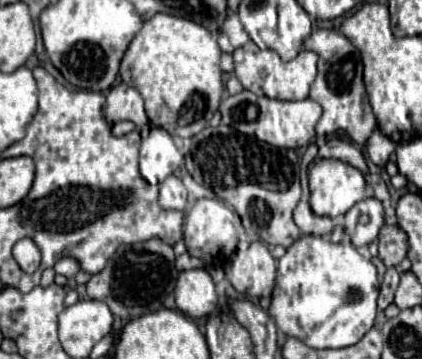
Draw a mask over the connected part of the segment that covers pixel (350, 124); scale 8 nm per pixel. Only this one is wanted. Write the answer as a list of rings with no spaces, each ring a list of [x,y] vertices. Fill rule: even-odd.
[[[317,29],[307,37],[307,49],[319,55],[319,73],[311,87],[309,99],[317,101],[323,107],[323,115],[317,123],[317,135],[331,135],[335,131],[345,131],[357,145],[365,147],[371,133],[377,129],[373,109],[369,105],[369,97],[363,85],[363,63],[359,51],[351,45],[351,41],[331,29]]]

